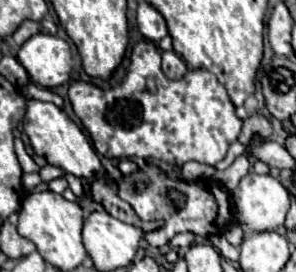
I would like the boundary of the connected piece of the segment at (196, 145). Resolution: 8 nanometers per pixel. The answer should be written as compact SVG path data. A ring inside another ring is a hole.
M141 40L133 46L131 52L131 64L125 80L119 88L113 90L101 90L93 88L87 82L75 82L69 88L69 100L73 106L73 112L79 116L87 132L91 134L91 140L95 144L95 150L107 158L155 158L161 162L167 162L173 168L181 168L189 160L197 160L201 164L215 166L221 162L227 154L227 148L237 142L243 120L235 114L235 104L227 96L223 84L207 72L205 69L189 70L179 80L170 80L161 72L161 52L155 44ZM147 78L155 78L157 92L145 92Z

